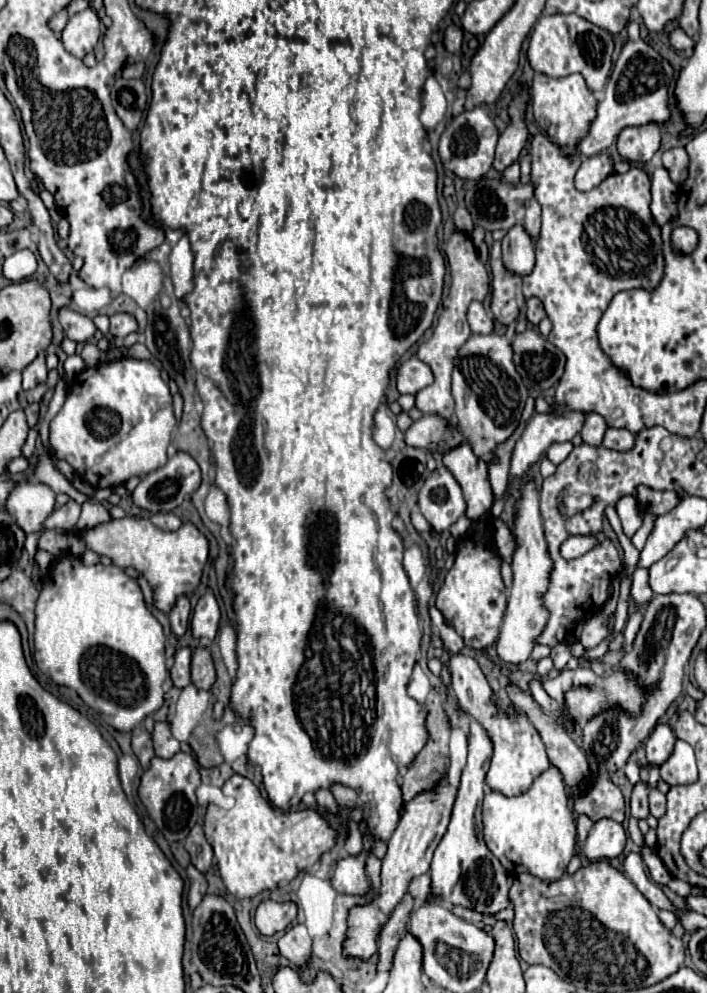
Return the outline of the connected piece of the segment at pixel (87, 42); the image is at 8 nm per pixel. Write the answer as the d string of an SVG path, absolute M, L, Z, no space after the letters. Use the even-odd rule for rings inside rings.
M90 7L70 17L68 25L62 31L64 49L78 59L84 59L84 55L92 53L98 39L100 39L100 19Z

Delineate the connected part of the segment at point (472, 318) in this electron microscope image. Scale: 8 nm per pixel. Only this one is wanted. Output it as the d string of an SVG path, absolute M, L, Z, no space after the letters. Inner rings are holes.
M474 301L470 305L468 323L470 323L472 333L480 333L480 335L488 335L494 329L494 321L492 321L492 317L488 317L488 313L480 301Z

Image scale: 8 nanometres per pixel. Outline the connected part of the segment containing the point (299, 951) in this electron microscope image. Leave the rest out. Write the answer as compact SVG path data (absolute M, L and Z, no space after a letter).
M304 923L290 925L278 939L278 947L280 947L280 953L290 961L292 967L300 967L304 961L308 961L310 951L312 951L312 939Z

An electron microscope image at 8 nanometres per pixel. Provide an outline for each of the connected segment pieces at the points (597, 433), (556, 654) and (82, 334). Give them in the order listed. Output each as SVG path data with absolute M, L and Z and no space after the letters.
M588 413L580 435L582 435L582 439L584 439L588 445L600 445L606 427L608 427L608 425L606 425L606 421L604 421L602 415L598 415L598 413Z
M560 643L560 645L552 647L550 657L552 657L556 669L564 669L564 665L566 665L566 663L570 661L570 657L572 657L572 655L570 655L570 647L568 647L568 643Z
M62 307L58 311L58 321L64 327L64 335L70 337L76 343L84 343L96 333L92 319L74 311L74 309L70 309L70 307Z

